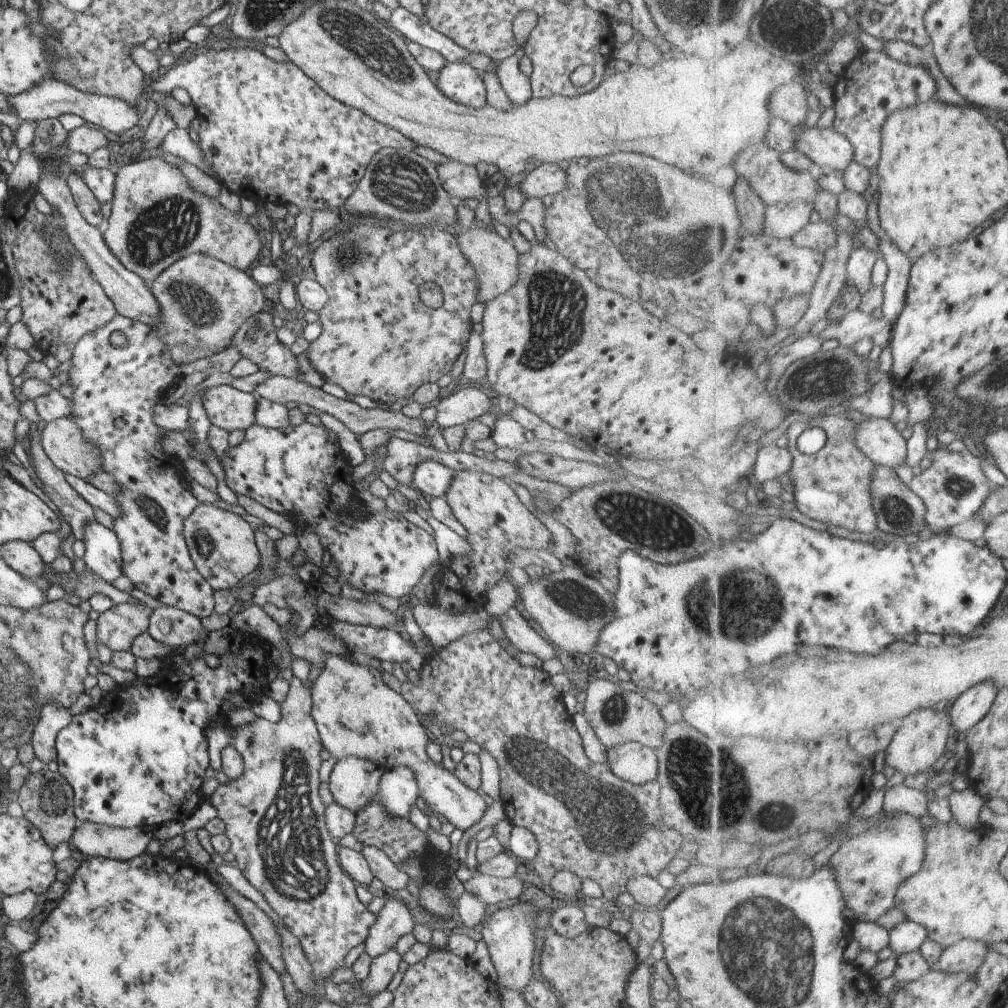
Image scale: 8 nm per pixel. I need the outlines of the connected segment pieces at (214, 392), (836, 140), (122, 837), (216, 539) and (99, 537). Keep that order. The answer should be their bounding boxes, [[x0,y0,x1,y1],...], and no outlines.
[[200,385,256,431],[796,125,857,172],[71,823,153,861],[182,503,260,592],[83,522,122,583]]

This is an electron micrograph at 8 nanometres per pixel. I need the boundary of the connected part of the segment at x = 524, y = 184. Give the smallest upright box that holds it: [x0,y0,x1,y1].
[518,163,566,198]

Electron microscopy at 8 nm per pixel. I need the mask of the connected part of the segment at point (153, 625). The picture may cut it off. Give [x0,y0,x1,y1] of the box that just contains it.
[146,607,207,648]

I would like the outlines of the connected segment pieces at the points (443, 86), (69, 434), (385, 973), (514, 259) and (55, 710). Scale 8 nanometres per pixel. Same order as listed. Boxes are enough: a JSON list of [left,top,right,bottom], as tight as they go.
[[436,63,487,109],[39,417,102,479],[349,949,401,1000],[455,223,518,302],[31,702,71,766]]

